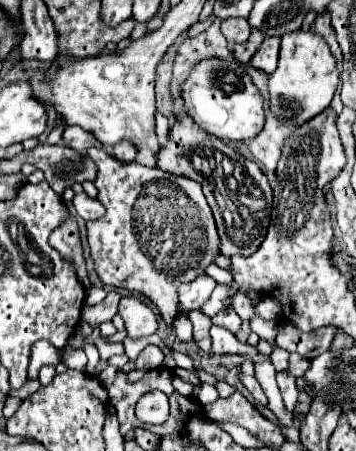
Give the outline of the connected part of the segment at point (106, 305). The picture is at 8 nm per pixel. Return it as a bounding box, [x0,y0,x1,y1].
[83,291,121,327]

